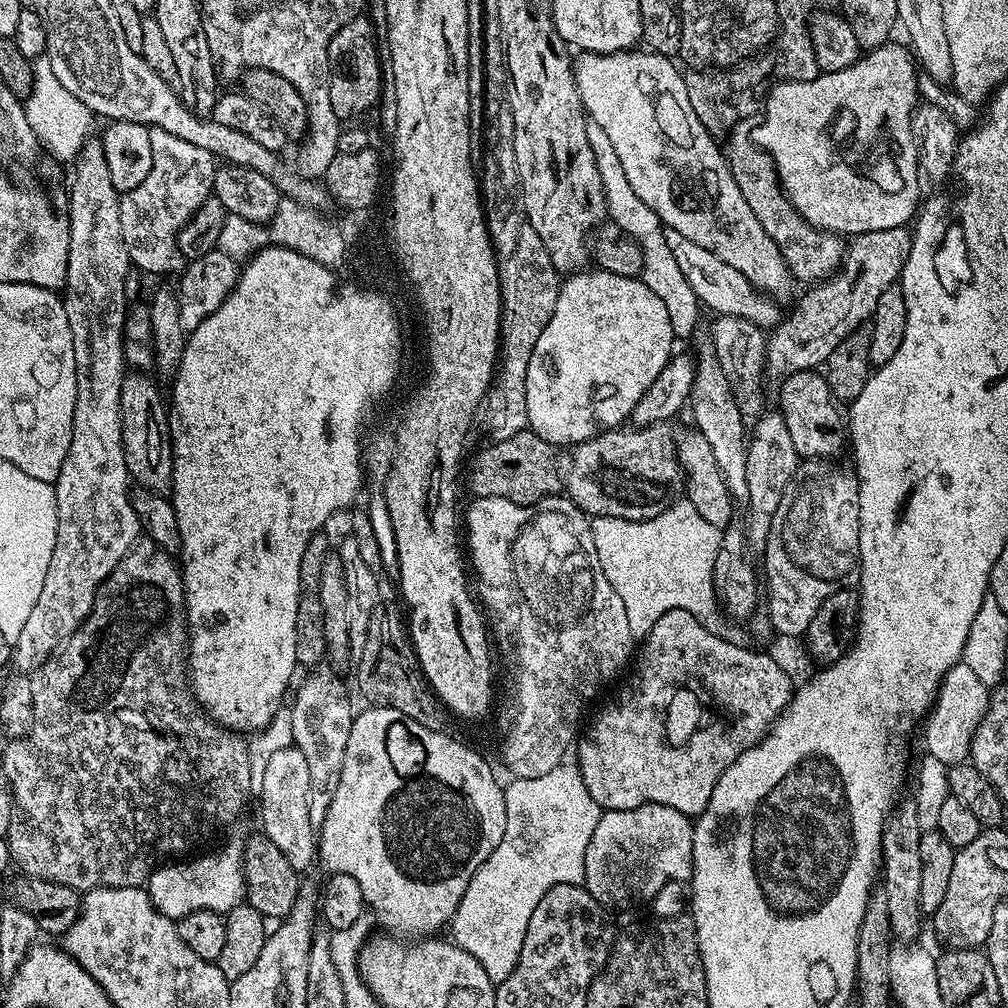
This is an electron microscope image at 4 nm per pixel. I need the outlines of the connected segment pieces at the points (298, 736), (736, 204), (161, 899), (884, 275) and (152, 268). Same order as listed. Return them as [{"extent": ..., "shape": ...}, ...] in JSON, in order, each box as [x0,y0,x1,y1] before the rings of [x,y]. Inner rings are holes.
[{"extent":[289,664,354,830],"shape":[[[320,664],[311,669],[296,692],[296,700],[289,707],[292,714],[292,743],[301,751],[309,768],[307,805],[310,824],[315,830],[325,821],[326,812],[338,788],[346,742],[349,741],[350,726],[354,719],[354,707],[348,700],[346,688],[333,671],[335,669],[328,664]]]},{"extent":[572,50,794,302],"shape":[[[651,50],[640,51],[612,54],[580,52],[575,57],[572,65],[574,82],[587,119],[595,127],[606,130],[610,146],[614,146],[618,153],[618,162],[622,162],[622,171],[626,173],[634,194],[638,194],[638,198],[642,198],[642,202],[660,216],[662,225],[678,230],[678,234],[682,234],[682,238],[690,238],[690,242],[698,242],[702,250],[710,250],[710,254],[714,254],[714,258],[722,258],[726,266],[734,266],[734,270],[741,272],[765,296],[784,302],[794,285],[792,272],[774,238],[762,230],[762,222],[754,218],[754,210],[750,210],[746,198],[742,198],[742,190],[738,190],[738,182],[734,182],[721,145],[716,145],[719,143],[712,133],[698,122],[698,114],[694,114],[694,106],[690,106],[690,98],[686,94],[681,69],[676,69],[669,57],[659,56]]]},{"extent":[146,840,245,922],"shape":[[[232,840],[209,856],[200,856],[189,864],[180,863],[184,862],[168,862],[157,867],[146,881],[150,902],[173,922],[182,919],[186,914],[194,914],[194,910],[226,914],[231,908],[245,903],[244,849],[241,841]]]},{"extent":[764,227,911,382],"shape":[[[907,227],[891,228],[890,230],[874,230],[861,236],[853,236],[847,241],[844,258],[839,268],[826,280],[819,281],[800,300],[800,309],[792,317],[781,319],[775,328],[767,333],[768,345],[764,358],[764,370],[769,381],[782,382],[795,372],[807,372],[823,366],[834,351],[834,346],[842,342],[858,330],[858,326],[869,323],[874,314],[874,306],[878,306],[878,298],[882,290],[897,283],[900,272],[904,269],[906,258],[910,254],[911,231]]]},{"extent":[120,127,217,276],"shape":[[[149,127],[150,134],[150,174],[143,182],[138,182],[134,190],[123,193],[120,198],[120,221],[122,222],[122,242],[126,246],[129,265],[140,272],[149,272],[152,276],[168,276],[184,271],[186,261],[178,250],[176,235],[190,222],[190,218],[213,195],[216,182],[217,157],[210,150],[204,150],[177,135],[161,128]]]}]

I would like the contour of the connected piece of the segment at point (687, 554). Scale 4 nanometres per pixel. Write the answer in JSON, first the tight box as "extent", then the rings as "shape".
{"extent":[590,499,721,638],"shape":[[[688,499],[677,500],[662,514],[649,520],[623,520],[613,516],[593,516],[590,523],[594,534],[594,550],[598,550],[598,562],[602,562],[602,570],[606,574],[610,586],[614,586],[618,598],[622,598],[622,606],[626,606],[626,619],[630,621],[633,637],[642,638],[645,636],[654,626],[654,622],[658,622],[658,618],[662,618],[662,614],[666,614],[670,610],[686,610],[690,614],[694,614],[699,620],[712,622],[716,616],[716,608],[718,612],[716,586],[712,579],[714,578],[714,558],[718,558],[718,550],[720,549],[721,529],[710,526],[710,522],[706,522],[706,518],[702,518],[702,514],[698,514],[698,510],[694,510],[694,506]]]}

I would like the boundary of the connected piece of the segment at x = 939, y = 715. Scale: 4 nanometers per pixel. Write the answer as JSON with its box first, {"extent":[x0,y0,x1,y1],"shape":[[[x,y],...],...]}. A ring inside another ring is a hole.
{"extent":[923,662,990,765],"shape":[[[963,662],[954,665],[945,674],[940,689],[936,692],[936,701],[923,721],[924,744],[927,755],[938,758],[946,765],[962,764],[969,759],[972,751],[972,739],[988,709],[990,699],[989,685],[983,684]]]}

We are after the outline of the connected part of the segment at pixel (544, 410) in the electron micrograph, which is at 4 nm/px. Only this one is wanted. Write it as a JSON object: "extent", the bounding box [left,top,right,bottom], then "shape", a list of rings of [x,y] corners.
{"extent":[526,270,674,446],"shape":[[[581,270],[573,273],[561,283],[558,302],[554,306],[554,314],[550,314],[550,322],[546,322],[546,330],[542,330],[542,335],[538,337],[538,342],[534,346],[534,354],[530,354],[530,367],[526,369],[528,428],[536,432],[538,438],[542,438],[547,444],[553,446],[561,446],[560,444],[575,446],[583,440],[593,440],[601,432],[619,429],[631,417],[634,406],[638,406],[642,394],[646,394],[646,390],[650,390],[650,382],[654,382],[654,378],[658,378],[658,374],[662,374],[662,370],[674,355],[674,349],[672,349],[674,333],[670,322],[670,313],[666,311],[666,302],[662,302],[662,298],[658,298],[658,294],[654,294],[654,290],[650,290],[650,286],[646,286],[643,279],[635,276],[610,274],[603,270],[588,271]]]}

